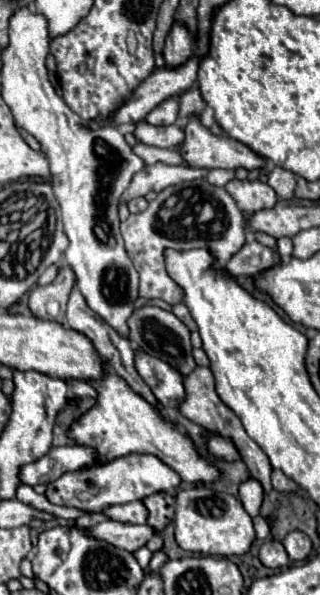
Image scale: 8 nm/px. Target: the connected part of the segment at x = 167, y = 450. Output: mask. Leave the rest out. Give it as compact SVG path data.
M114 371L106 373L104 379L90 381L90 383L98 389L96 405L86 415L82 415L78 423L72 425L70 437L76 439L76 443L80 445L90 445L98 449L100 463L112 461L116 457L124 457L130 453L150 453L154 457L164 459L164 463L170 469L174 469L184 481L208 483L208 481L214 481L214 477L218 477L218 469L196 453L194 443L182 431L178 431L172 423L166 423L162 415L158 413L158 409L154 409L140 395L136 395L128 387L128 383L122 377L118 377Z

